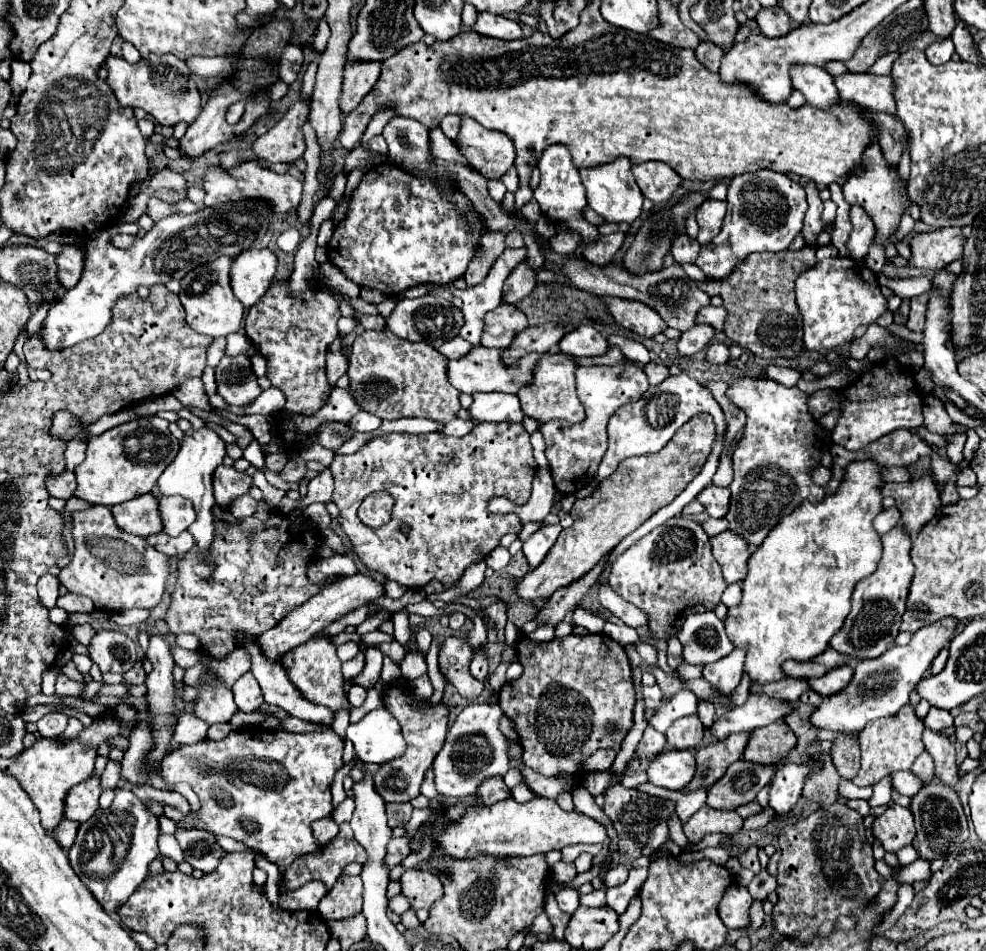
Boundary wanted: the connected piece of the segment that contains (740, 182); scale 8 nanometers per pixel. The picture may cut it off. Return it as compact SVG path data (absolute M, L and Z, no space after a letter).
M758 169L754 173L744 173L742 177L732 177L726 201L728 211L722 233L708 247L702 247L696 259L696 265L708 279L726 277L738 261L744 261L754 251L778 253L788 249L792 239L802 231L802 219L808 209L802 185L792 181L786 173L774 173L770 169Z

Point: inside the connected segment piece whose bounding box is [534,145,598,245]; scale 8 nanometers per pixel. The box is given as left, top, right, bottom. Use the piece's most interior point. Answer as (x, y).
(560, 192)

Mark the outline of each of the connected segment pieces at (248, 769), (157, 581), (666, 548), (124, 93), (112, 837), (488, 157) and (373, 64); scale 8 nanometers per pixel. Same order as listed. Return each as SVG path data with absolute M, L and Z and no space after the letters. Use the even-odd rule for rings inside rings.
M250 727L242 731L232 731L222 741L204 739L198 745L188 745L168 753L162 761L162 777L166 783L188 783L194 793L200 797L200 811L182 813L170 806L164 808L168 819L176 823L178 829L202 829L212 835L226 835L236 841L242 841L256 853L266 855L268 861L278 865L278 903L286 911L316 911L318 901L328 893L324 883L306 883L298 889L286 889L286 869L294 859L314 853L320 849L318 839L312 835L312 823L326 817L332 811L332 783L334 775L342 769L344 759L344 741L334 731L316 731L316 733L288 733L288 731L270 731L264 727Z
M94 505L86 511L76 511L72 525L74 525L72 539L76 547L74 547L70 565L64 567L62 573L58 575L58 581L66 589L72 589L72 593L90 597L98 611L120 611L120 609L136 609L136 607L152 609L162 601L164 587L170 577L170 557L166 557L164 553L158 553L152 545L146 545L146 539L118 529L110 507Z
M680 515L668 519L624 551L612 565L608 585L622 599L650 615L650 629L658 639L676 637L684 617L690 613L712 611L726 589L720 565L710 551L710 537L700 523Z
M110 55L106 59L106 69L108 69L106 83L110 85L122 107L132 107L132 109L140 107L146 113L150 113L160 125L166 127L174 127L176 123L182 121L190 125L200 115L200 93L186 63L178 57L170 55L148 57L132 65L122 57Z
M118 791L108 809L98 809L94 817L80 825L68 859L80 881L90 889L106 913L116 915L122 903L138 889L148 875L148 863L158 857L158 819L150 815L142 801L130 791ZM118 799L118 809L114 803Z
M462 117L456 145L472 167L488 179L500 179L514 163L514 145L504 133L486 129L470 117Z
M348 61L344 69L344 85L340 107L344 113L350 113L360 105L360 101L370 93L380 77L380 61Z

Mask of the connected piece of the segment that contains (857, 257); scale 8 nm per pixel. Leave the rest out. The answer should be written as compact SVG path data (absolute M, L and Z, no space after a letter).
M862 207L850 209L850 221L852 221L854 229L852 229L850 239L846 243L848 255L850 255L850 259L862 263L870 251L872 241L874 241L874 223L866 215L866 211L862 211Z

